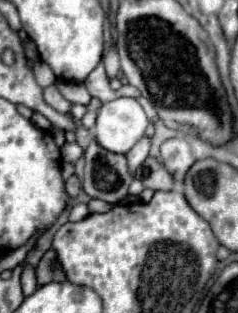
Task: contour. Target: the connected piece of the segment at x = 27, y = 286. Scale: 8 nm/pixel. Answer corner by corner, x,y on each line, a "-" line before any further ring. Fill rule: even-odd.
27,261
21,263
23,267
23,275
21,275
21,283
23,283
23,295
29,297
35,289
37,289
37,279
35,279
35,267

